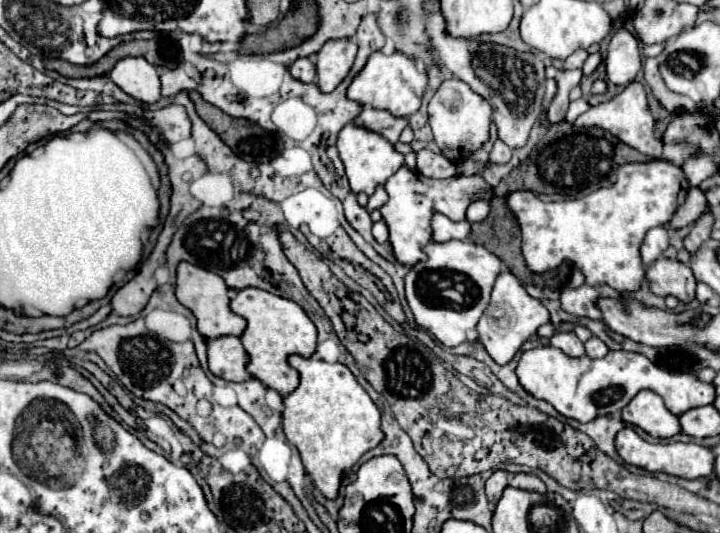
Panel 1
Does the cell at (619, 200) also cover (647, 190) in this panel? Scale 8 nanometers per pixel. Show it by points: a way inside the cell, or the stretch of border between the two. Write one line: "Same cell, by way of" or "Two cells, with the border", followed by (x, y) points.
Same cell, by way of (634, 200)

